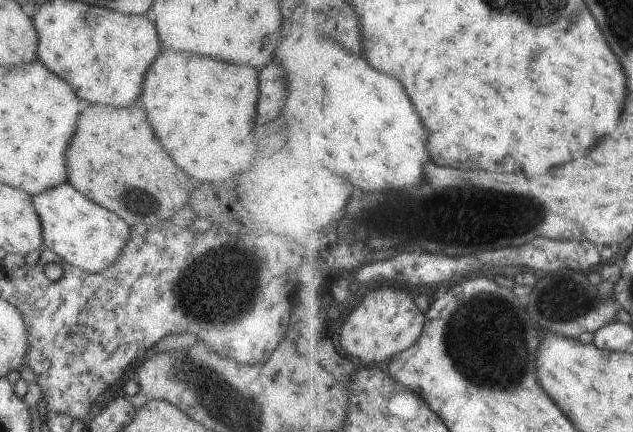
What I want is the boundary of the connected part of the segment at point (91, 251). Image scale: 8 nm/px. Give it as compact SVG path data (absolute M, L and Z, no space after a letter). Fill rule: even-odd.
M69 182L31 196L42 225L45 247L76 268L99 273L114 264L130 236L130 225L109 209L87 199Z

